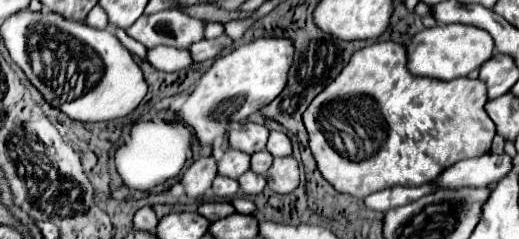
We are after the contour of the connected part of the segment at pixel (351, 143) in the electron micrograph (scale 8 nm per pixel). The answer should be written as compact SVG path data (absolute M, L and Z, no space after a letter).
M376 42L352 54L348 66L344 66L334 82L330 82L310 102L302 120L308 132L312 156L322 176L338 192L364 198L386 186L422 186L454 162L486 154L496 134L494 122L484 112L486 100L484 82L470 78L454 78L446 82L438 78L412 76L406 70L404 44Z

